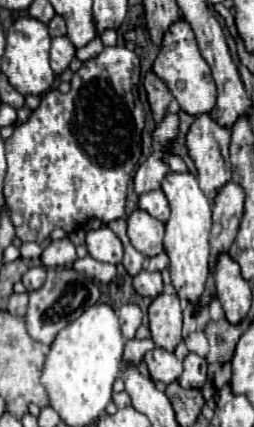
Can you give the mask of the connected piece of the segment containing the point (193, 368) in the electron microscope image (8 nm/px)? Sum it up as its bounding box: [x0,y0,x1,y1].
[178,353,208,389]

